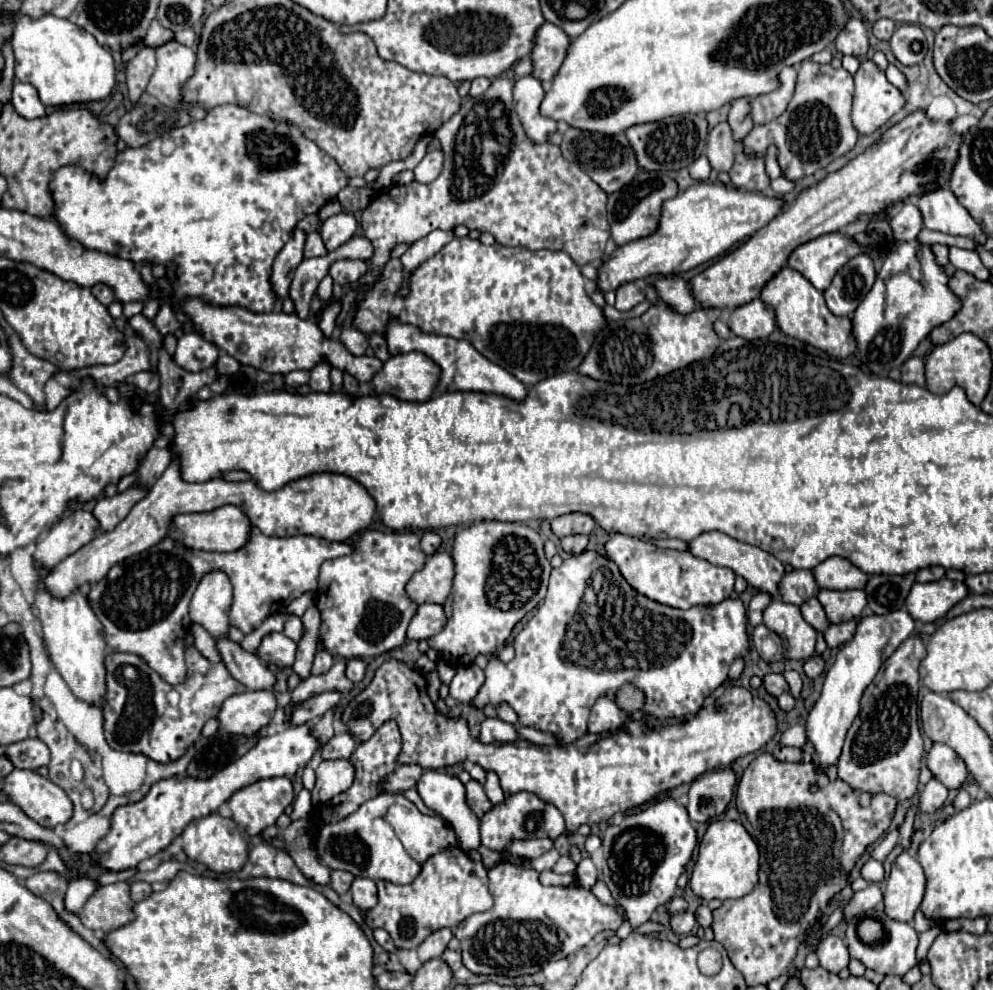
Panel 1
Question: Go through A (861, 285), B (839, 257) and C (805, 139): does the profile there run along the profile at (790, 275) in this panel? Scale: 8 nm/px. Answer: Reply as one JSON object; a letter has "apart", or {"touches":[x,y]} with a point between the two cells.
{"A":{"touches":[829,308]},"B":{"touches":[804,277]},"C":"apart"}

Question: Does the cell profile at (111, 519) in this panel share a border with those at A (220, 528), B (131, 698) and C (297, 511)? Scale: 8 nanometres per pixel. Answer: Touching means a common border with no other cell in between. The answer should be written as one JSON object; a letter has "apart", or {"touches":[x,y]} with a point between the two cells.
{"A":"apart","B":"apart","C":{"touches":[127,513]}}

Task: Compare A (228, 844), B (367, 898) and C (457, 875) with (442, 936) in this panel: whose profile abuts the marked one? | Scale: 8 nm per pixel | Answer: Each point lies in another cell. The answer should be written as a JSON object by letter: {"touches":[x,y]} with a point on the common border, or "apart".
{"A":"apart","B":"apart","C":{"touches":[431,933]}}

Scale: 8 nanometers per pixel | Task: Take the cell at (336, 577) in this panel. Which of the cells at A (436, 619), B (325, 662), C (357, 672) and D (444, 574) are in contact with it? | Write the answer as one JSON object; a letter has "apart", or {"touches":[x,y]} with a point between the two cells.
{"A":{"touches":[409,622]},"B":{"touches":[330,653]},"C":{"touches":[359,657]},"D":{"touches":[409,581]}}

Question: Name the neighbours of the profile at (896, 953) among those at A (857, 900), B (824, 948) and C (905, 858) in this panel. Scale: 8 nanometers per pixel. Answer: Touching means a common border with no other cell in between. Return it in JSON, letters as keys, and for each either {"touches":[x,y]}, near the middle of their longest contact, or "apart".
{"A":{"touches":[853,917]},"B":{"touches":[846,946]},"C":{"touches":[894,918]}}

